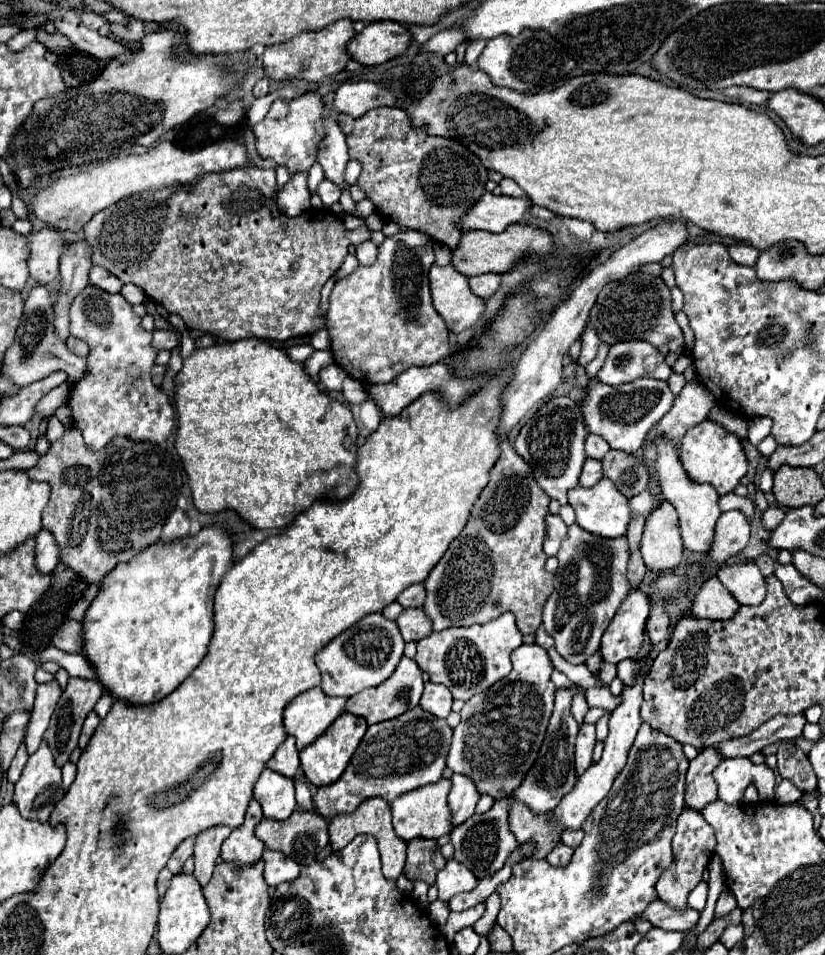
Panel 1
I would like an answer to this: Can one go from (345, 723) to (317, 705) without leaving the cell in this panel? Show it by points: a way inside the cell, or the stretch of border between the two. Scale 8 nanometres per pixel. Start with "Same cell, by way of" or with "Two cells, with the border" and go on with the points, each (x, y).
Two cells, with the border (300, 752), (307, 745), (313, 743), (319, 735), (323, 735), (331, 726), (331, 723), (345, 711)

